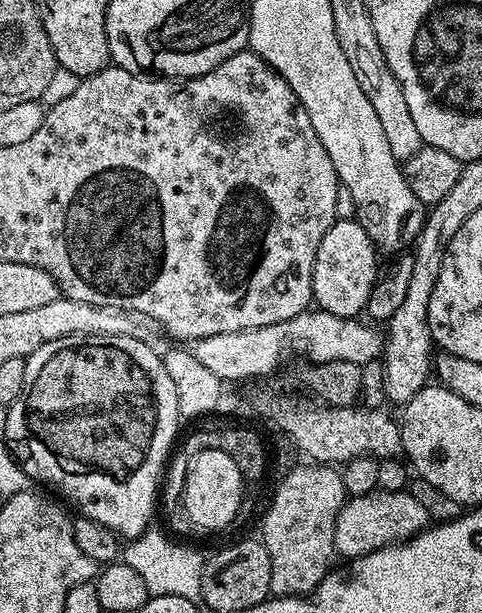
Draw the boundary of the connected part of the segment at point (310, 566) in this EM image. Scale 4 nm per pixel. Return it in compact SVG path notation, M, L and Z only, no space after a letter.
M297 465L292 471L286 472L263 515L263 535L261 541L269 553L269 565L271 566L271 595L302 595L312 594L318 587L328 571L332 570L336 562L335 542L333 541L333 529L337 525L337 513L347 502L349 496L343 476L331 465Z

